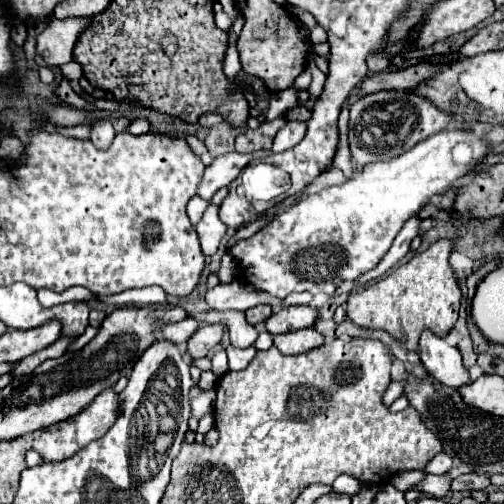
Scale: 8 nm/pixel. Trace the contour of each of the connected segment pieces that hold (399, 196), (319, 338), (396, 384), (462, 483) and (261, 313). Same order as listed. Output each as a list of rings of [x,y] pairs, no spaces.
[[[444,130],[420,142],[408,154],[400,158],[374,162],[366,170],[358,170],[350,180],[328,186],[318,194],[310,194],[298,204],[286,208],[278,218],[262,226],[254,236],[240,240],[230,254],[240,264],[244,282],[252,284],[258,290],[266,290],[274,296],[286,298],[292,292],[310,292],[310,294],[332,294],[342,280],[356,280],[360,274],[372,270],[380,258],[390,250],[396,234],[402,230],[404,222],[418,214],[418,210],[436,194],[448,192],[460,178],[468,174],[470,166],[480,164],[488,146],[482,138],[476,138],[468,130]]]
[[[304,328],[298,332],[288,332],[288,334],[278,334],[274,336],[274,346],[282,354],[302,354],[306,350],[312,350],[324,342],[324,336],[316,332],[314,328]]]
[[[394,380],[394,382],[390,382],[390,386],[386,388],[386,392],[384,392],[384,396],[382,396],[382,402],[384,402],[386,406],[390,406],[396,398],[402,396],[402,388],[404,388],[404,380]]]
[[[464,474],[454,480],[452,490],[486,490],[490,486],[490,478],[484,474]]]
[[[258,306],[258,308],[254,308],[254,310],[246,310],[246,320],[248,320],[252,326],[262,324],[268,316],[270,316],[270,306]]]

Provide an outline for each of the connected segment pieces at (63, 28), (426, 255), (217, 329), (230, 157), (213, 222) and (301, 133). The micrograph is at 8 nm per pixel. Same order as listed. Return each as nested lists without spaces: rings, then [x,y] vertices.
[[[90,18],[52,20],[46,30],[36,38],[36,52],[48,66],[62,66],[70,62],[78,34],[82,34],[88,22]]]
[[[438,240],[426,252],[416,254],[406,264],[392,270],[390,276],[366,286],[362,292],[350,292],[346,318],[366,330],[386,330],[392,338],[400,340],[400,328],[408,352],[420,352],[418,340],[424,330],[436,336],[446,336],[458,320],[460,288],[454,278],[454,270],[448,264],[452,252],[452,240]]]
[[[208,324],[202,326],[198,332],[192,334],[192,338],[188,340],[188,354],[196,360],[196,358],[204,358],[208,356],[208,352],[220,342],[222,338],[222,330],[224,324]]]
[[[250,152],[250,154],[222,154],[218,156],[212,166],[206,168],[202,182],[198,186],[198,196],[202,196],[204,200],[210,200],[214,196],[216,190],[228,186],[232,180],[238,178],[238,174],[242,172],[242,168],[246,168],[252,160],[264,158],[268,152]]]
[[[210,204],[206,208],[202,220],[196,224],[196,234],[198,234],[198,240],[200,240],[202,254],[204,256],[212,256],[218,250],[222,236],[226,234],[226,224],[220,222],[216,206]]]
[[[286,122],[286,126],[274,138],[272,152],[278,154],[278,152],[284,152],[284,150],[296,146],[306,136],[306,130],[308,130],[306,122]]]

